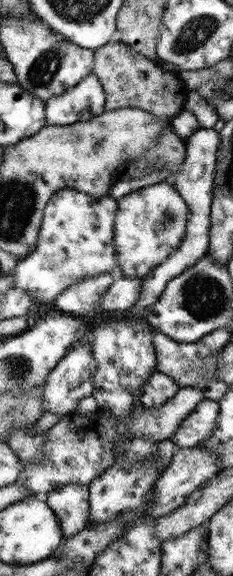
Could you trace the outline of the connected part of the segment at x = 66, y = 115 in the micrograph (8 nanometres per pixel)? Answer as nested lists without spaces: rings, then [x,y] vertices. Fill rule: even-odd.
[[[94,74],[46,102],[48,124],[66,126],[91,120],[104,114],[105,92],[98,77]]]

